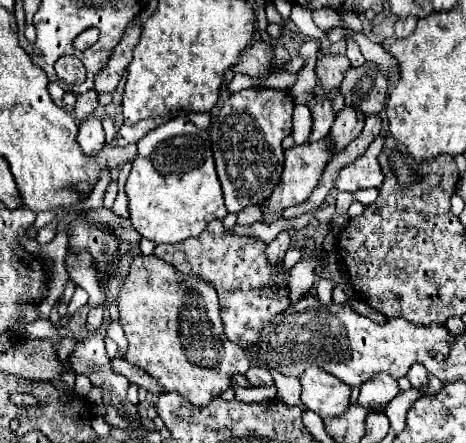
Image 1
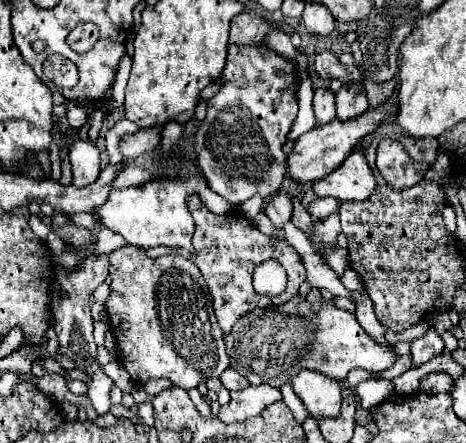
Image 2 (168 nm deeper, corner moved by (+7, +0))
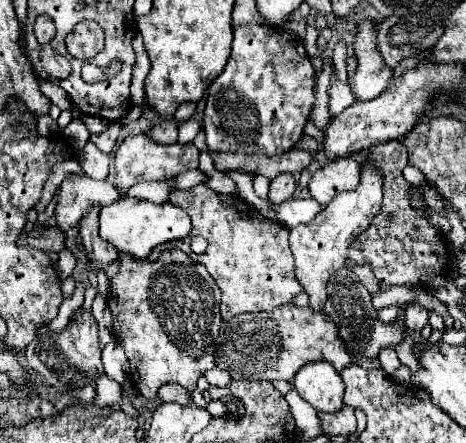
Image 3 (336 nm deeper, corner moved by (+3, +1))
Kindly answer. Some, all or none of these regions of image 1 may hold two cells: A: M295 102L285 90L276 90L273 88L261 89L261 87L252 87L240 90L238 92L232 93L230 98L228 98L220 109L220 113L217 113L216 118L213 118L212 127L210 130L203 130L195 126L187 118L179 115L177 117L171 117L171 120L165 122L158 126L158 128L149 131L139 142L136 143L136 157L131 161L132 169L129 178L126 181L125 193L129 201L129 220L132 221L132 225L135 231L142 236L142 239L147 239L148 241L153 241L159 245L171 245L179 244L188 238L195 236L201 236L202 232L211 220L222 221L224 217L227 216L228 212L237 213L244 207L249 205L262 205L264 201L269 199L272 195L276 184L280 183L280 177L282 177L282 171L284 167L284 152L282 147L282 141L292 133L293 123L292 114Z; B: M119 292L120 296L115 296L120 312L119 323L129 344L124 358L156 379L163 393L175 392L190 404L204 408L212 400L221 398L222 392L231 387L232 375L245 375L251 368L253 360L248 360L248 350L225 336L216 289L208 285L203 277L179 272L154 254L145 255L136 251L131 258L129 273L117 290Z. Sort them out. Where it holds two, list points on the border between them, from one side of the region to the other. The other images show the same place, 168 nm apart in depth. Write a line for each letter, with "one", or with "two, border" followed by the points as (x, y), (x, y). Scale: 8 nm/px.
A: two, border (210, 130), (208, 135), (215, 163), (215, 172), (219, 180), (224, 205), (228, 211)
B: one

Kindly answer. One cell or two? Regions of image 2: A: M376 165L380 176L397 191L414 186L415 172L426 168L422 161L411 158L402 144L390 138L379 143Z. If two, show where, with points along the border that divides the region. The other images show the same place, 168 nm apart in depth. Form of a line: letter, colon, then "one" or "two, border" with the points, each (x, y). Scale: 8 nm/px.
A: one

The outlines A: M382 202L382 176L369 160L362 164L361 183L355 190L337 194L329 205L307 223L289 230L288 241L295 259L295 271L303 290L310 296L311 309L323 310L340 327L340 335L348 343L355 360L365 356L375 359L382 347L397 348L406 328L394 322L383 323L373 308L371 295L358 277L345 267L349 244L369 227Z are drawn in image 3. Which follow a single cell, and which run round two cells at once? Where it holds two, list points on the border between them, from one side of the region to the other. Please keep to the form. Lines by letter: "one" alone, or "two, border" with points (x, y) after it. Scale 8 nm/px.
A: two, border (344, 266), (339, 268), (326, 283), (327, 297), (323, 309)

